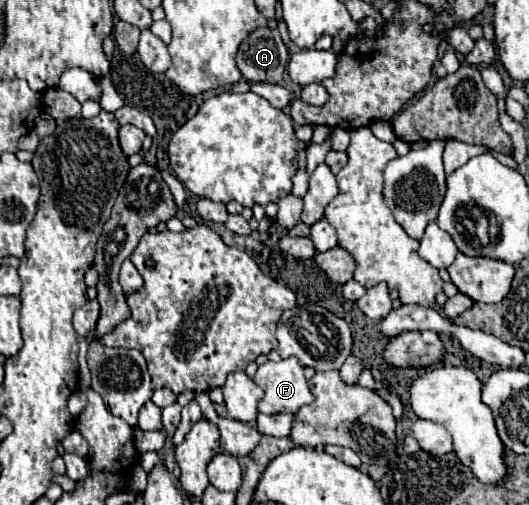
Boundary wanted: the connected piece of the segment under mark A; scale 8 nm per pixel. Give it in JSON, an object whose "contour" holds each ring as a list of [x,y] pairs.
{"contour":[[[259,27],[239,47],[237,67],[251,83],[283,83],[283,75],[289,63],[289,53],[281,41],[277,29]]]}

